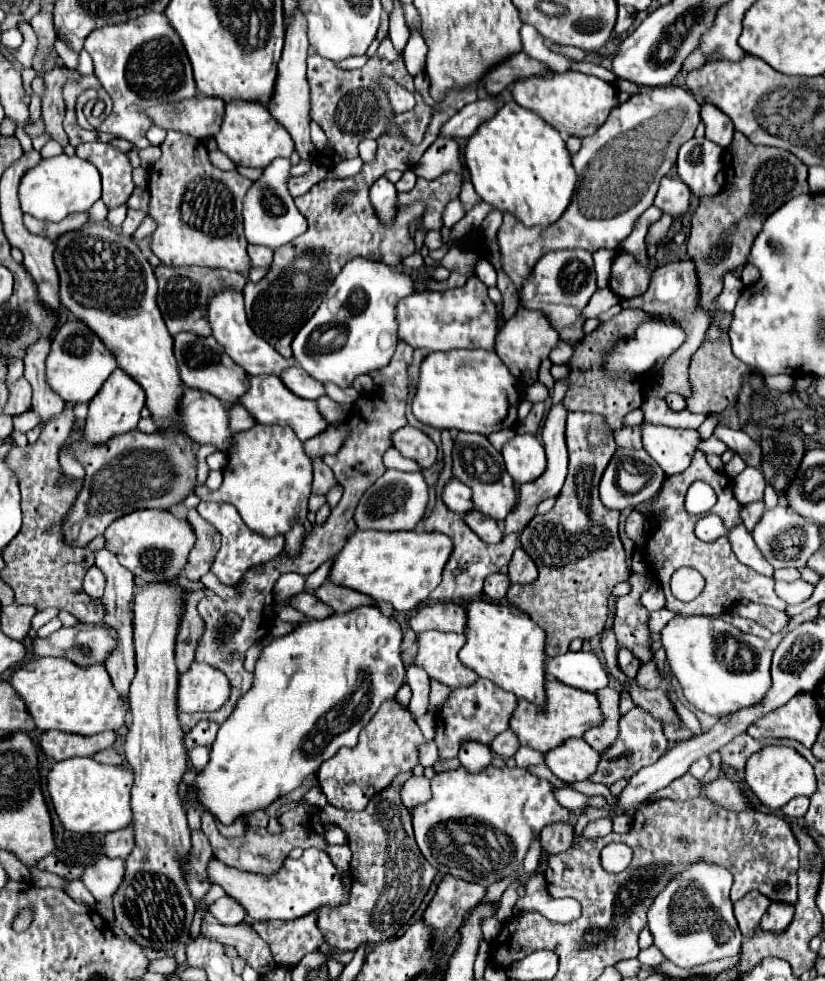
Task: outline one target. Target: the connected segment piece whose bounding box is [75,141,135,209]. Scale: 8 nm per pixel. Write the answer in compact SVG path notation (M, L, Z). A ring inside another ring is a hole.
M81 143L75 147L77 157L91 161L103 177L103 201L109 209L125 203L135 185L131 179L131 161L127 153L115 149L111 143Z

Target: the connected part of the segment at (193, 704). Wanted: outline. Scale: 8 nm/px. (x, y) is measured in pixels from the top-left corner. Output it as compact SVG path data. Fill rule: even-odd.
M191 663L185 673L179 675L177 709L183 713L217 711L225 699L229 699L227 677L207 663Z

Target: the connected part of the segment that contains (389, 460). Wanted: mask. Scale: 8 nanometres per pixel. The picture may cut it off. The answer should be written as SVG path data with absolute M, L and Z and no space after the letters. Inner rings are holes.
M391 447L391 449L385 451L383 463L385 463L387 469L397 469L397 471L421 471L421 467L419 467L415 461L401 457L401 453L399 453L395 447Z

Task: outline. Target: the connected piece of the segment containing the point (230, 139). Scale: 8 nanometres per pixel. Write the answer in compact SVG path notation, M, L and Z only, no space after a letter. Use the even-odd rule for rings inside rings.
M229 101L225 103L225 115L219 133L215 135L219 151L223 151L235 165L267 167L277 157L289 157L293 151L293 139L287 129L271 117L267 107L255 101Z

